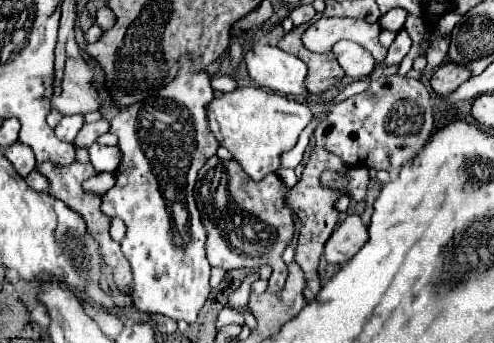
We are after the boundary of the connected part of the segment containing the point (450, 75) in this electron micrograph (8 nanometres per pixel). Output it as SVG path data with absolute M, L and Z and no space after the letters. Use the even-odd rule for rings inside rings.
M445 63L441 65L433 77L431 77L431 87L435 89L435 93L439 95L449 95L453 93L461 83L465 83L471 77L471 71L463 65L457 63Z

